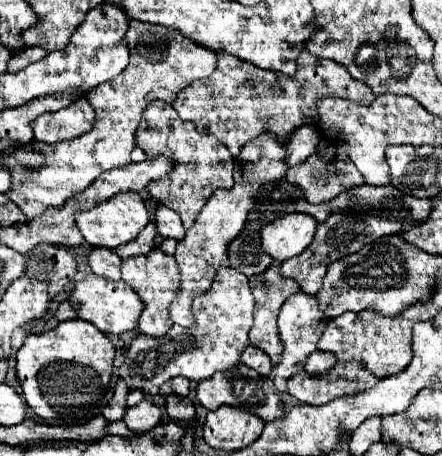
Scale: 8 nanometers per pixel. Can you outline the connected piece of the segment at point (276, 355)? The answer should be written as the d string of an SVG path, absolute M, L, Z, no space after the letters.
M273 261L271 269L267 269L265 273L249 277L249 283L251 283L253 297L255 297L255 323L253 323L251 331L249 331L249 341L251 341L253 347L263 349L271 357L271 363L277 365L281 361L281 353L283 353L283 343L279 339L279 329L277 329L277 315L279 315L281 305L289 299L289 295L299 291L299 285L295 283L295 279L281 277L277 261Z

